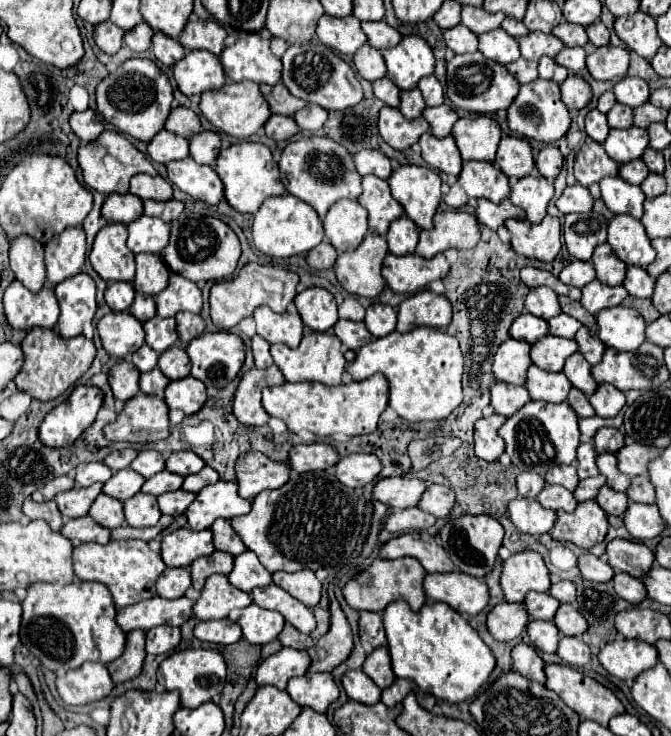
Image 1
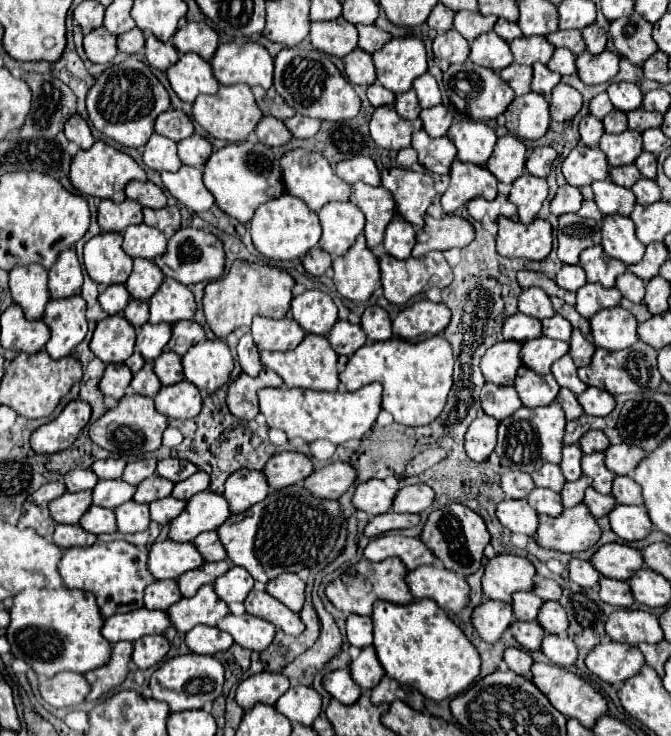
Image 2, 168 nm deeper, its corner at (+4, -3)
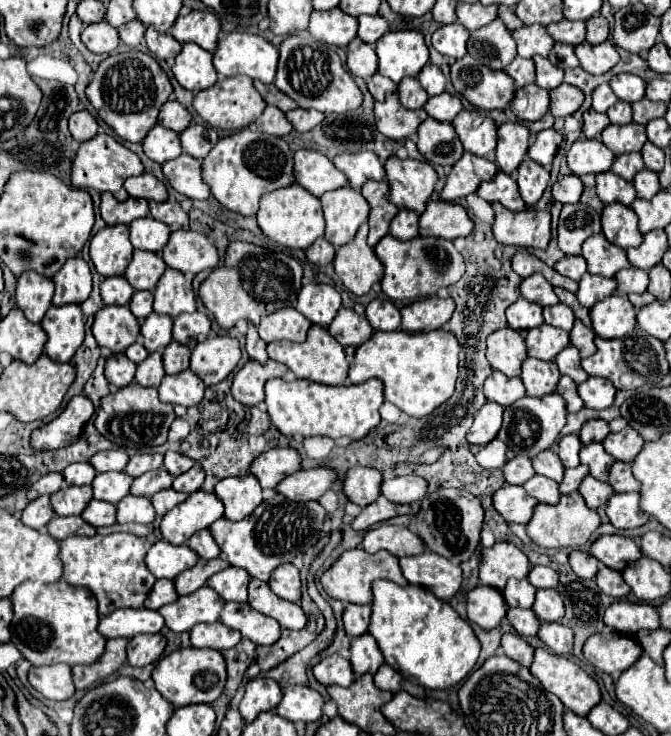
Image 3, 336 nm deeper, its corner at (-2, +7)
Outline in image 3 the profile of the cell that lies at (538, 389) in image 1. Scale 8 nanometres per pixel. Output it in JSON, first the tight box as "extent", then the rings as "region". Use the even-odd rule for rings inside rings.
{"extent":[520,358,560,398],"region":[[[526,358],[522,364],[520,378],[526,386],[526,394],[540,398],[540,396],[548,396],[548,394],[556,392],[560,372],[558,372],[558,366],[554,362]]]}

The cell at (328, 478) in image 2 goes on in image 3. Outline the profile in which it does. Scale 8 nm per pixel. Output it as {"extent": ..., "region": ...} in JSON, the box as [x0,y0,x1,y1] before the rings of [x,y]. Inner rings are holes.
{"extent":[274,468,334,502],"region":[[[330,468],[298,470],[278,482],[274,490],[292,502],[310,502],[318,500],[332,486],[334,478],[334,470]]]}

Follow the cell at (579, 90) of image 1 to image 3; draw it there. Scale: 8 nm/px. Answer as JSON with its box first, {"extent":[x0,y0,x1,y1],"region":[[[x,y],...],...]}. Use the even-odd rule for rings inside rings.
{"extent":[550,84,584,118],"region":[[[560,84],[550,92],[550,114],[554,118],[566,118],[574,114],[584,102],[582,90],[570,84]]]}

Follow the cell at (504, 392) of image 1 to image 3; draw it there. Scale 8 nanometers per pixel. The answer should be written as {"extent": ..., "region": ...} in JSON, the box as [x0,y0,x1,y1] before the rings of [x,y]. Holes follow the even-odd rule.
{"extent":[484,372,526,406],"region":[[[492,372],[484,382],[484,394],[490,402],[498,402],[500,406],[510,406],[518,398],[526,396],[526,388],[520,378],[508,378],[502,372]]]}

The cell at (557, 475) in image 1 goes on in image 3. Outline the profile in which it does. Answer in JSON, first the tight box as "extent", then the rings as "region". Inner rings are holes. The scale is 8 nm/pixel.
{"extent":[532,450,564,482],"region":[[[544,450],[540,452],[536,458],[532,458],[532,464],[534,464],[534,470],[536,474],[542,474],[554,482],[560,482],[562,480],[562,474],[564,474],[564,466],[558,458],[558,454],[554,450]]]}

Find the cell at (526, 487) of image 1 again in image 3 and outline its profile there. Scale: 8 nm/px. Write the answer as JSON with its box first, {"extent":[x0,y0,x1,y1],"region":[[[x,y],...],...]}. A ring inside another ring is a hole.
{"extent":[504,456,536,484],"region":[[[516,456],[510,462],[506,462],[506,466],[504,466],[504,478],[508,484],[524,484],[534,474],[536,472],[532,468],[532,460],[526,456]]]}

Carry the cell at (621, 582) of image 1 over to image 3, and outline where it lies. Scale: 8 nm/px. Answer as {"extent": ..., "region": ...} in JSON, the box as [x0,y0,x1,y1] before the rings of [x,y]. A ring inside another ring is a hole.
{"extent":[594,566,630,598],"region":[[[602,566],[602,568],[598,570],[598,574],[596,574],[594,580],[596,580],[598,588],[600,588],[602,592],[606,592],[608,596],[612,596],[612,598],[626,598],[626,596],[630,594],[630,588],[628,588],[626,582],[622,580],[620,572],[610,570],[610,568],[606,568],[606,566]]]}

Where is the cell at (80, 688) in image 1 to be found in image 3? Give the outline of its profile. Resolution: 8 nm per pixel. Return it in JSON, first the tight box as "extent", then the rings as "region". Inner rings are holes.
{"extent":[28,666,74,700],"region":[[[32,666],[28,670],[30,686],[50,700],[66,700],[74,694],[74,684],[70,680],[70,666]]]}

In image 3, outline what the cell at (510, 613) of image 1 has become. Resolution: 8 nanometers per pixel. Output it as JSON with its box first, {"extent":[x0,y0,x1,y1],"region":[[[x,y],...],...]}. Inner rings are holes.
{"extent":[466,586,506,630],"region":[[[476,586],[466,594],[466,616],[470,622],[478,624],[484,630],[498,626],[506,616],[506,602],[498,590],[492,586]]]}

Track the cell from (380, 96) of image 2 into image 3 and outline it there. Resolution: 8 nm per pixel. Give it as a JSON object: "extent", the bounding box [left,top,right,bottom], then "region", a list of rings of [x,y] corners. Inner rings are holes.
{"extent":[368,74,396,100],"region":[[[374,74],[368,82],[368,92],[372,94],[374,100],[382,100],[388,92],[396,92],[396,84],[382,74]]]}

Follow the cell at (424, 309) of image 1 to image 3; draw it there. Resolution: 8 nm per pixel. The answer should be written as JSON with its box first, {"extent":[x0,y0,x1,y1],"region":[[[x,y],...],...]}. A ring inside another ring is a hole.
{"extent":[402,298,454,332],"region":[[[424,298],[416,300],[402,310],[402,330],[404,332],[430,332],[434,328],[442,328],[452,312],[454,312],[454,300],[452,298]]]}

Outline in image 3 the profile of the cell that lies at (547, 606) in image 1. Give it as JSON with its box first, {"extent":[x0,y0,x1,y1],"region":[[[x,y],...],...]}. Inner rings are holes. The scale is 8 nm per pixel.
{"extent":[502,578,536,608],"region":[[[510,578],[502,592],[502,596],[510,608],[532,608],[534,594],[536,594],[536,588],[530,586],[530,582],[526,582],[526,578],[522,578],[522,580]]]}

